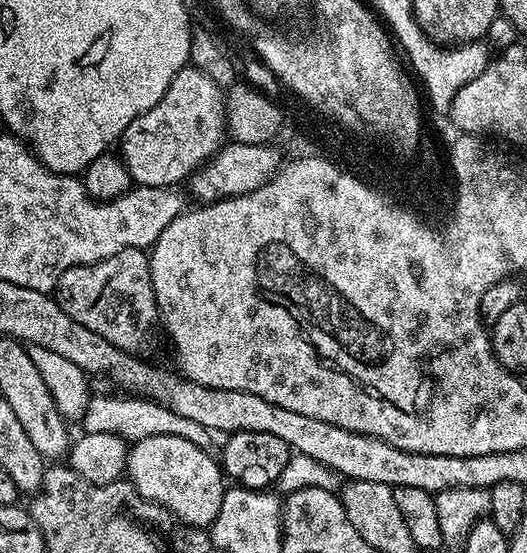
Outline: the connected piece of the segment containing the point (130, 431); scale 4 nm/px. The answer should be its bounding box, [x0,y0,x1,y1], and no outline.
[82,395,229,462]

